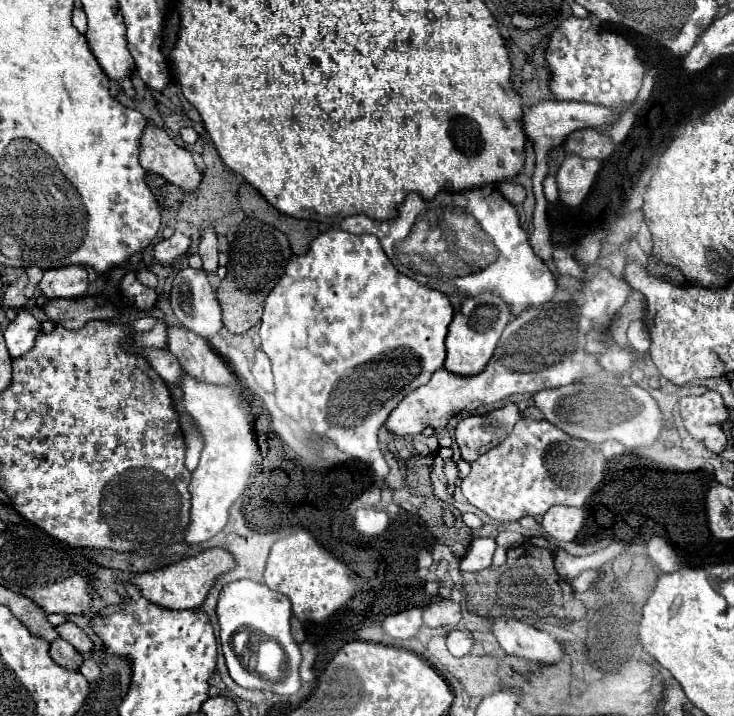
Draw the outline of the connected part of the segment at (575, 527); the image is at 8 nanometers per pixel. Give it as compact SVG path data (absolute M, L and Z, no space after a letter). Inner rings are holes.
M552 506L542 516L542 522L540 522L548 538L554 538L558 542L574 540L582 524L584 524L584 510L572 508L572 506Z

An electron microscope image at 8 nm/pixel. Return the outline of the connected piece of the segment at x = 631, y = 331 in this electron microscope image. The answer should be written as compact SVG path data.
M636 320L630 328L628 328L628 340L630 340L630 346L638 352L646 352L648 346L650 346L650 334L644 326L642 320Z

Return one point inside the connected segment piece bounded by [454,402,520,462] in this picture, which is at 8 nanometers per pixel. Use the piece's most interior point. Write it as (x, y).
(475, 434)

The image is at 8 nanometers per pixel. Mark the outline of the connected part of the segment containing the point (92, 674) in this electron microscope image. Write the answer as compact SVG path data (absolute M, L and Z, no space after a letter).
M86 658L82 662L82 666L80 666L80 672L86 676L88 682L94 682L98 678L98 674L100 674L100 666L92 658Z

